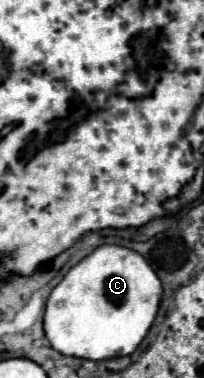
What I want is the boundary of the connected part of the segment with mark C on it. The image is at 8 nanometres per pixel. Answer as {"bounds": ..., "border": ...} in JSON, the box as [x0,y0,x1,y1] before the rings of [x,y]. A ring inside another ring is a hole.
{"bounds":[45,245,163,361],"border":[[[101,245],[81,259],[51,291],[45,307],[45,337],[63,355],[101,361],[131,355],[145,339],[163,287],[145,257],[121,245]]]}

